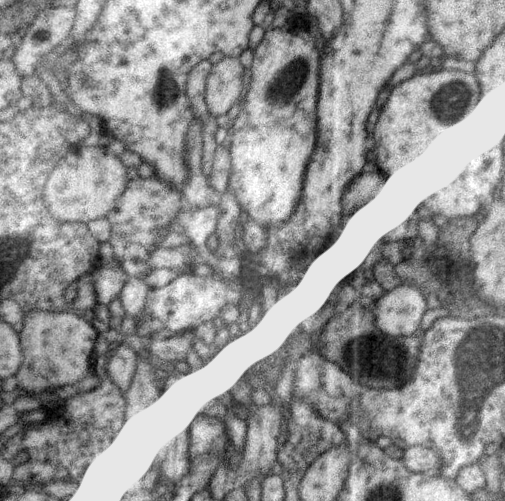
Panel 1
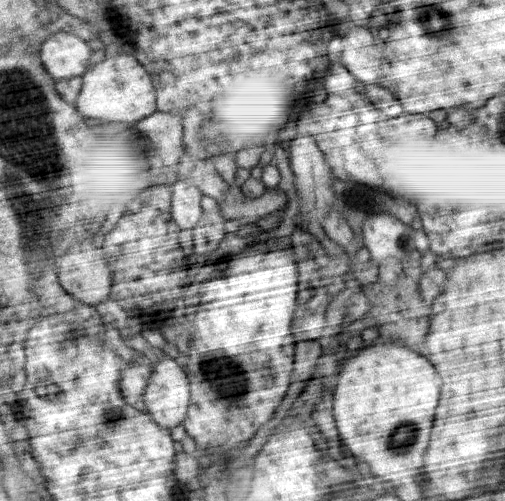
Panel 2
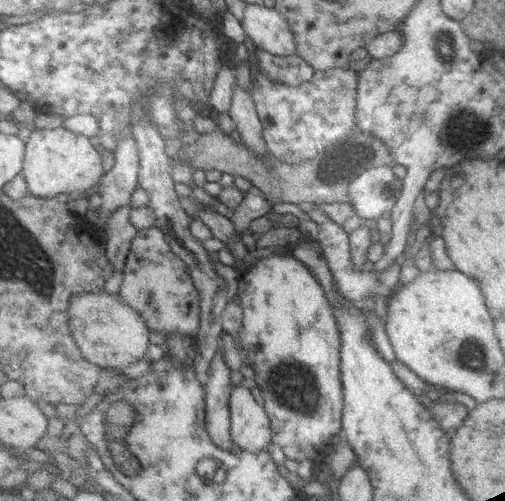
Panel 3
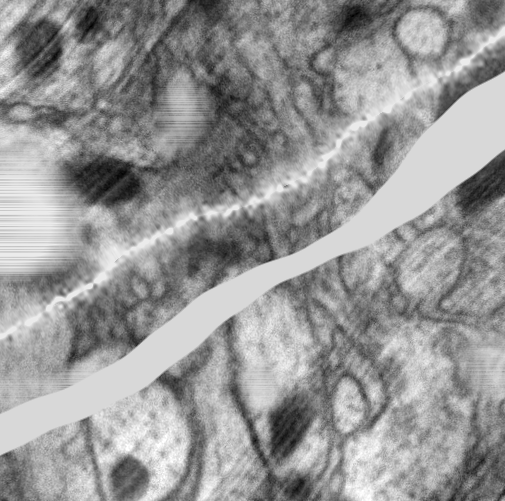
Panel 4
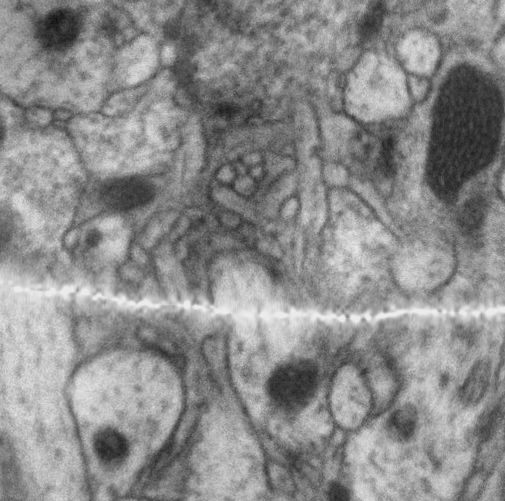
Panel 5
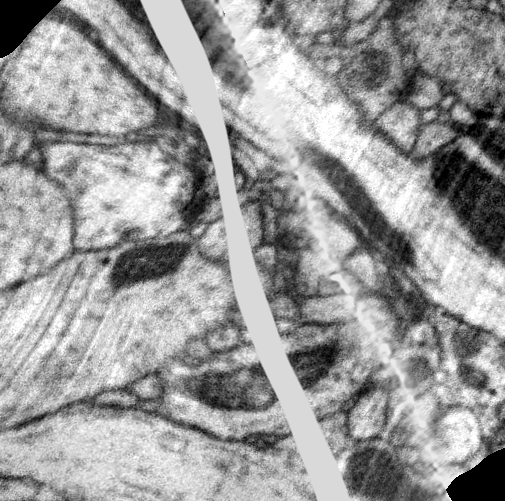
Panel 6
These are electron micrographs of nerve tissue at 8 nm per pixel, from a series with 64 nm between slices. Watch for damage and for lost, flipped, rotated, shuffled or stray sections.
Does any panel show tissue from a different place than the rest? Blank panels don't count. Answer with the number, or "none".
6

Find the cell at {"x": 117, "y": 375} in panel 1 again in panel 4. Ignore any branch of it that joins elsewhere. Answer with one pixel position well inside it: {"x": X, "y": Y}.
{"x": 306, "y": 99}

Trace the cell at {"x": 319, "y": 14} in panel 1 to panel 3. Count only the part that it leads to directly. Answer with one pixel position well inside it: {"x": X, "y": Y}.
{"x": 355, "y": 493}

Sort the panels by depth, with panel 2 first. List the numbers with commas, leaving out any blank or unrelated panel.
2, 5, 3, 4, 1

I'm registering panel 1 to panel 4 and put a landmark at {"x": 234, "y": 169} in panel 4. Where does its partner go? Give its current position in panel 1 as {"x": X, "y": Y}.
{"x": 226, "y": 322}

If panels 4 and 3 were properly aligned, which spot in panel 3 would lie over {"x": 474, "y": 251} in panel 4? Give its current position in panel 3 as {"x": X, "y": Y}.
{"x": 55, "y": 328}

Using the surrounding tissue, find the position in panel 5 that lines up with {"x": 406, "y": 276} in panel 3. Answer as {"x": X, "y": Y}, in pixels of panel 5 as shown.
{"x": 135, "y": 344}

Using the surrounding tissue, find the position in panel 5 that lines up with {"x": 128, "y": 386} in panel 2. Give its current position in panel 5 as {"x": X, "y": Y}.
{"x": 390, "y": 388}

